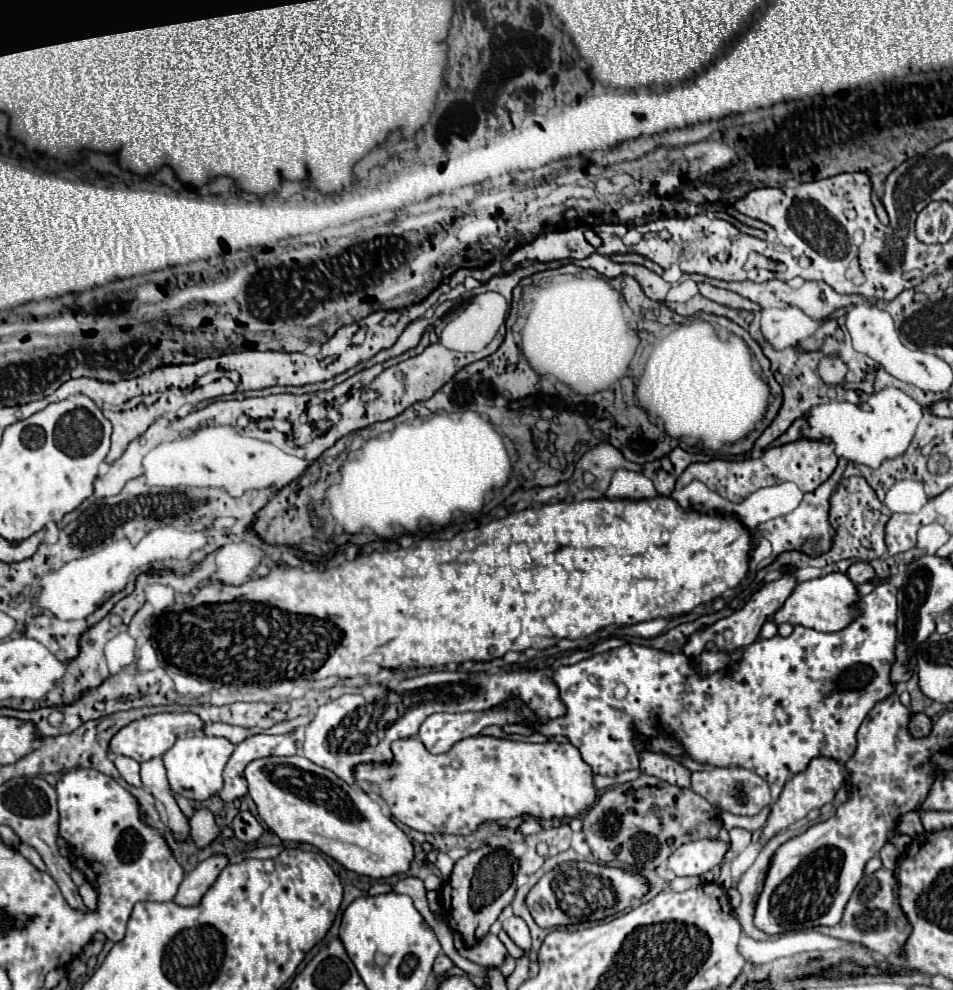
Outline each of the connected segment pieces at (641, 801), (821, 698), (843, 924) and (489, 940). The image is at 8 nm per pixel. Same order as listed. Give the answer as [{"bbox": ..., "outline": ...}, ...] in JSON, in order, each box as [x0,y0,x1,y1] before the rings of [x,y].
[{"bbox":[583,774,721,870],"outline":[[[647,774],[605,790],[583,814],[583,836],[593,856],[603,864],[627,864],[631,870],[655,870],[681,844],[699,838],[717,838],[719,830],[721,818],[717,818],[715,808],[703,796],[691,788],[671,786]]]},{"bbox":[537,584,897,784],"outline":[[[877,584],[867,596],[861,596],[859,602],[855,602],[855,606],[859,608],[859,616],[855,620],[851,620],[849,626],[837,630],[837,632],[817,632],[813,628],[805,628],[805,626],[795,626],[793,632],[787,636],[787,638],[781,638],[781,636],[773,636],[769,640],[755,640],[753,644],[749,644],[747,648],[743,648],[743,654],[739,660],[731,662],[727,668],[723,670],[717,670],[715,674],[709,674],[709,676],[701,676],[695,668],[695,662],[693,658],[687,658],[685,654],[681,652],[665,652],[665,650],[655,650],[655,648],[649,648],[649,646],[643,646],[643,644],[625,644],[621,648],[613,648],[609,652],[603,652],[603,654],[595,654],[587,660],[581,660],[577,664],[571,664],[571,666],[559,666],[557,672],[555,672],[555,684],[559,686],[561,690],[561,698],[567,706],[567,714],[563,718],[557,718],[557,720],[551,720],[549,724],[543,724],[543,726],[537,726],[537,730],[545,736],[555,736],[555,734],[561,734],[565,736],[579,752],[581,752],[581,758],[585,764],[591,766],[591,770],[595,774],[601,774],[601,776],[617,776],[625,770],[635,770],[639,768],[639,756],[637,756],[637,750],[635,750],[635,738],[643,738],[643,740],[653,740],[657,736],[663,736],[663,738],[675,738],[683,750],[685,750],[685,756],[699,762],[699,764],[709,764],[709,766],[741,766],[741,768],[747,768],[751,772],[755,772],[757,776],[761,776],[763,780],[767,780],[769,784],[785,784],[789,778],[793,778],[795,774],[803,772],[809,764],[811,758],[817,758],[819,754],[821,756],[829,756],[829,758],[835,758],[837,762],[845,764],[853,752],[855,752],[855,746],[857,746],[857,740],[855,740],[855,734],[857,734],[857,728],[861,726],[861,720],[869,714],[869,710],[885,700],[887,696],[891,696],[895,692],[895,684],[889,680],[889,672],[891,672],[891,664],[895,662],[895,642],[897,642],[897,628],[895,628],[895,620],[897,620],[897,600],[895,600],[895,594],[897,594],[897,588],[891,586],[891,584]]]},{"bbox":[827,868,913,958],"outline":[[[881,868],[873,874],[863,876],[845,906],[845,914],[843,914],[843,920],[839,922],[839,926],[827,928],[827,934],[837,936],[841,940],[865,944],[867,948],[875,950],[877,954],[881,954],[885,958],[903,954],[903,946],[905,946],[907,938],[911,936],[911,932],[913,932],[913,926],[901,912],[901,906],[897,900],[897,878],[887,868]]]},{"bbox":[451,930,507,966],"outline":[[[451,930],[451,936],[453,936],[453,942],[455,942],[455,950],[463,958],[467,958],[467,960],[471,960],[479,966],[501,966],[503,958],[507,956],[507,948],[503,946],[503,942],[495,934],[485,934],[483,938],[479,938],[469,948],[467,948],[467,944],[463,942],[463,938],[457,930]]]}]

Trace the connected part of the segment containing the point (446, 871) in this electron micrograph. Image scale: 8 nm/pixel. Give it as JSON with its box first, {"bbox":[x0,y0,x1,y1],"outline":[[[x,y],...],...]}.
{"bbox":[435,852,453,878],"outline":[[[439,852],[435,866],[437,866],[437,870],[443,874],[443,878],[447,878],[447,876],[451,874],[451,870],[453,870],[453,860],[451,860],[445,852]]]}

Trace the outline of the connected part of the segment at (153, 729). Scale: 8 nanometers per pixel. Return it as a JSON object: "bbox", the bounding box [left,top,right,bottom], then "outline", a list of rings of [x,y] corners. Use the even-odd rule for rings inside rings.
{"bbox":[109,712,203,762],"outline":[[[183,712],[183,714],[153,714],[153,716],[145,716],[145,718],[139,718],[139,720],[133,720],[131,724],[123,726],[109,742],[109,752],[113,754],[123,754],[123,756],[129,756],[137,762],[145,762],[145,760],[151,760],[155,756],[163,756],[171,746],[173,746],[173,740],[177,740],[177,736],[185,736],[187,732],[199,732],[203,726],[201,718],[191,714],[191,712]]]}

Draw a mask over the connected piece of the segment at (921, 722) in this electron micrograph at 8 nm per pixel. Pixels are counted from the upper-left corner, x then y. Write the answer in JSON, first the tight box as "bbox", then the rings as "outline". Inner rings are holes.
{"bbox":[909,714,931,738],"outline":[[[915,714],[909,724],[909,732],[913,738],[925,738],[931,732],[931,720],[925,714]]]}

